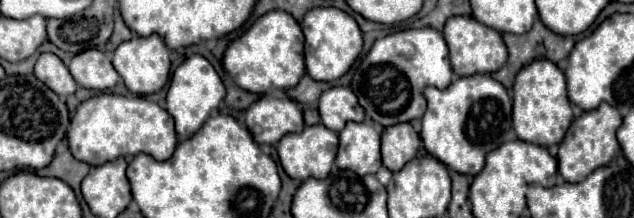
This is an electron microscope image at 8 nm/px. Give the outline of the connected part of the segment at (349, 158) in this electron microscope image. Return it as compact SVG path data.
M370 118L364 122L348 122L338 134L340 148L336 166L352 170L358 176L376 174L382 168L381 134L383 127Z

